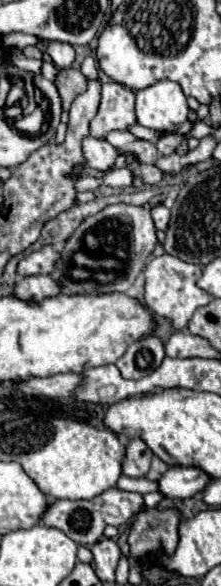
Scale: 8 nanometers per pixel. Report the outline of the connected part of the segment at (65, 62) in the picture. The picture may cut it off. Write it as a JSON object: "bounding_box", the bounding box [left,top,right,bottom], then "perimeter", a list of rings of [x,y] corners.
{"bounding_box":[47,41,75,69],"perimeter":[[[51,41],[47,45],[47,55],[53,59],[53,63],[59,67],[59,69],[65,69],[73,63],[75,59],[75,51],[71,45],[67,43],[59,43],[59,41]]]}

